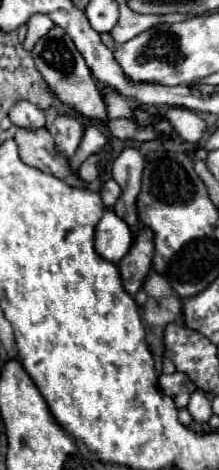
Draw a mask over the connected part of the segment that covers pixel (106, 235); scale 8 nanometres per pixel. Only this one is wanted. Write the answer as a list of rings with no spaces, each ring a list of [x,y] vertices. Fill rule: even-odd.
[[[110,208],[104,210],[104,216],[96,226],[96,238],[94,238],[96,252],[104,260],[118,264],[130,250],[132,240],[134,238],[132,238],[132,230],[128,228],[128,224],[122,218],[118,218],[114,210]]]

